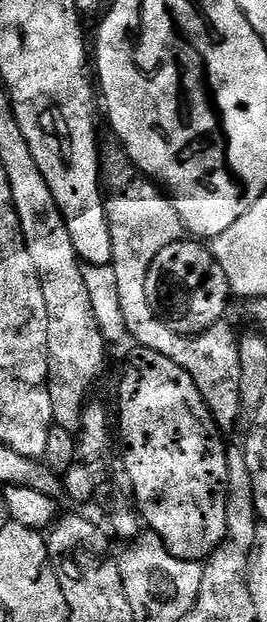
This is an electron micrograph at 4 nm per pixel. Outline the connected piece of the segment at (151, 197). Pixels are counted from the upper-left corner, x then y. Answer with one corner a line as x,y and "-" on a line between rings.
104,147
101,152
101,172
105,177
105,203
107,221
111,224
111,263
117,278
118,301
125,318
128,337
140,348
148,348
157,354
165,354
201,390
201,398
207,403
211,417
220,429
226,430
241,417
239,406
239,336
237,332
220,322
200,336
182,336
156,316
145,294
145,278
149,278
149,266
165,246
184,239
185,229
181,214
174,203
150,179
144,178
122,147

